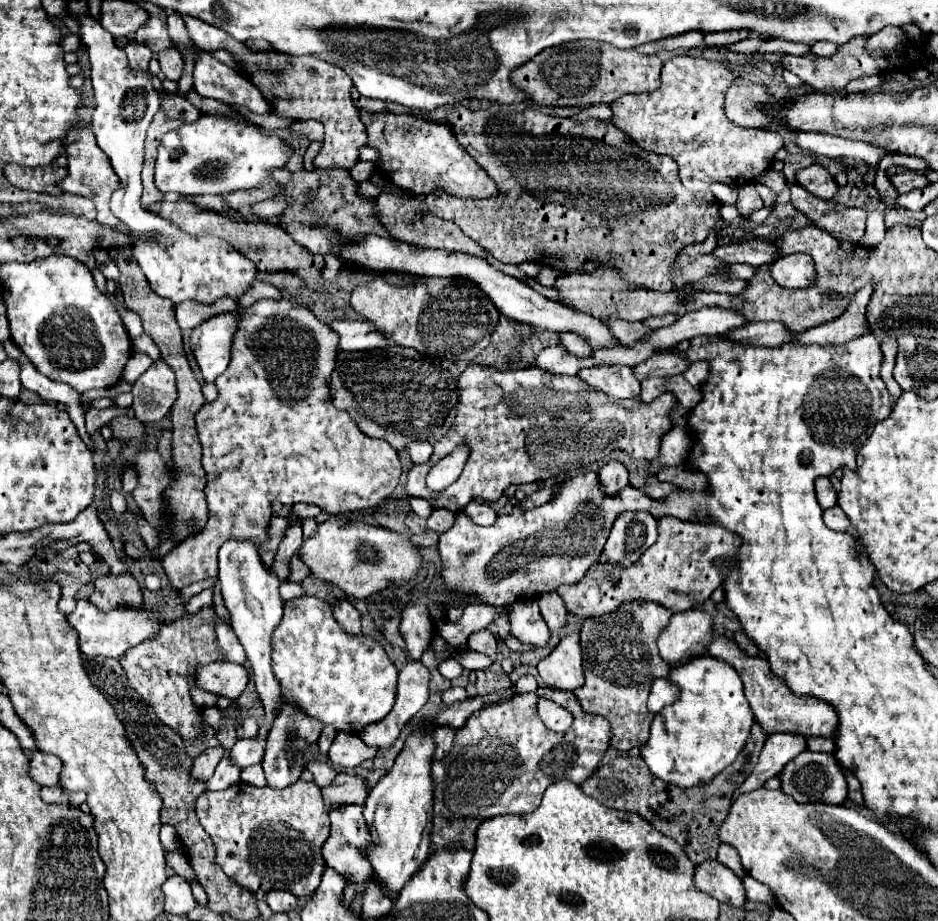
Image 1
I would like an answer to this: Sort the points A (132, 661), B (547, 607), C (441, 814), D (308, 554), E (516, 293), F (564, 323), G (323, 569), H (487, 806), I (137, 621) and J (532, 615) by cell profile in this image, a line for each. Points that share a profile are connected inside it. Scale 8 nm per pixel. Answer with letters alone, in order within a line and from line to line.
A
B
C H
D G
E F
I
J

